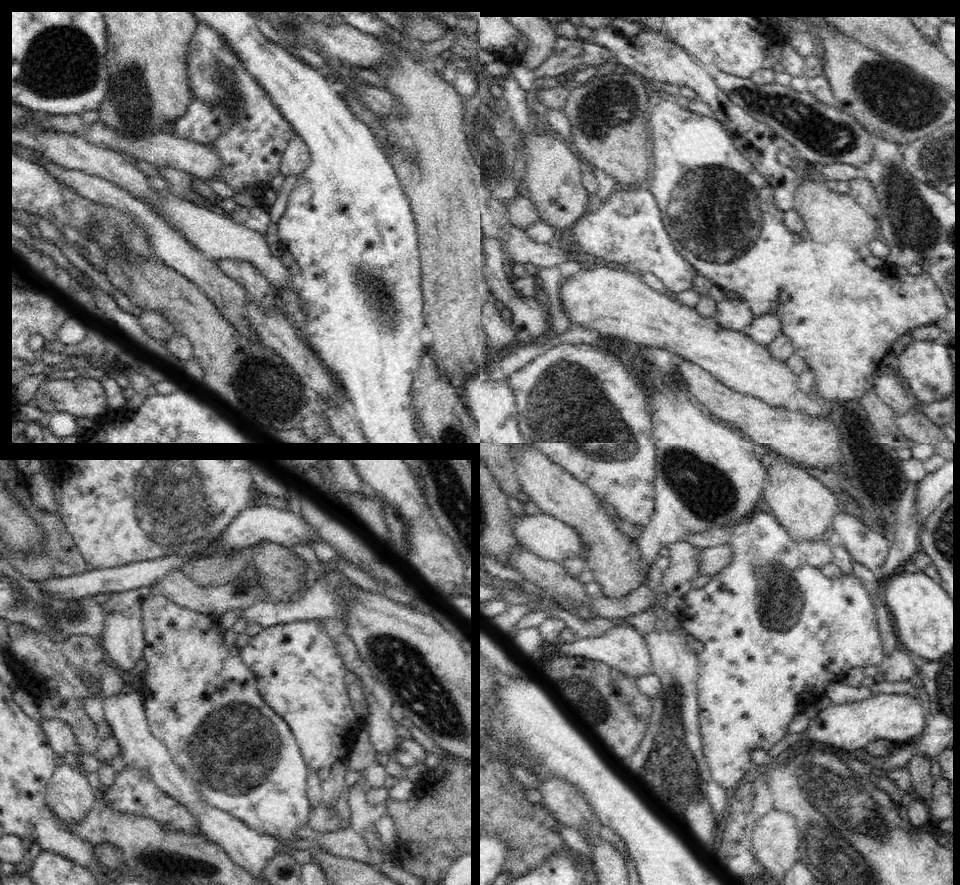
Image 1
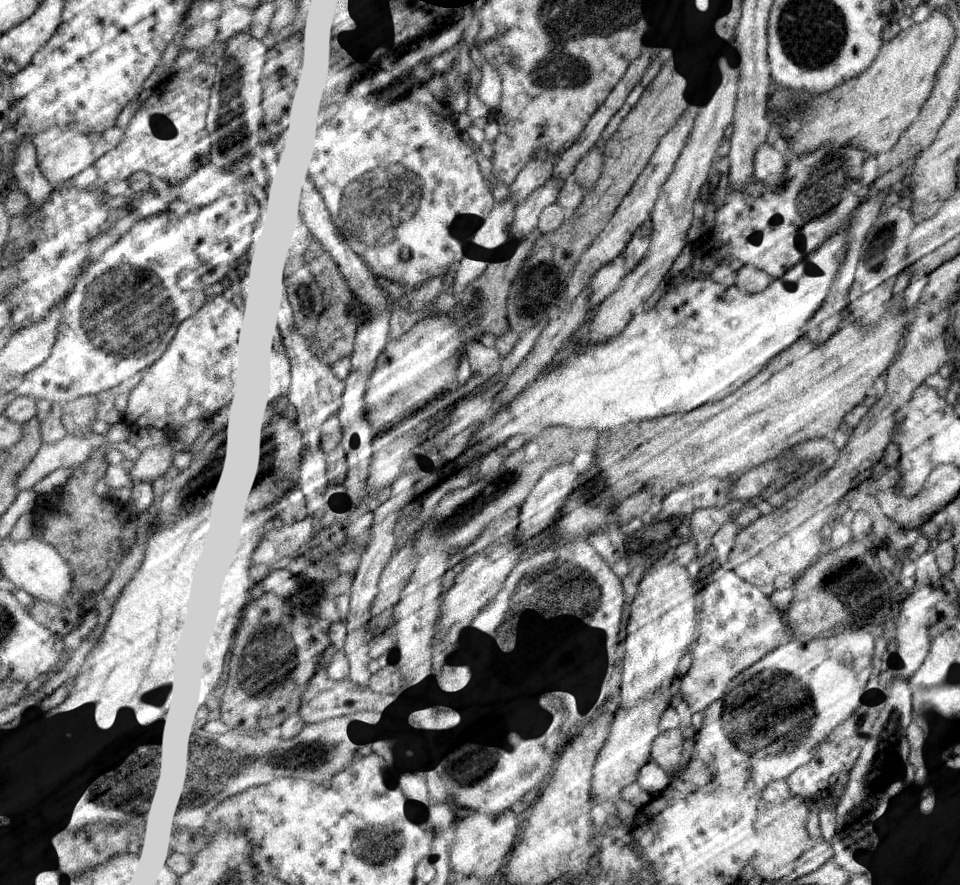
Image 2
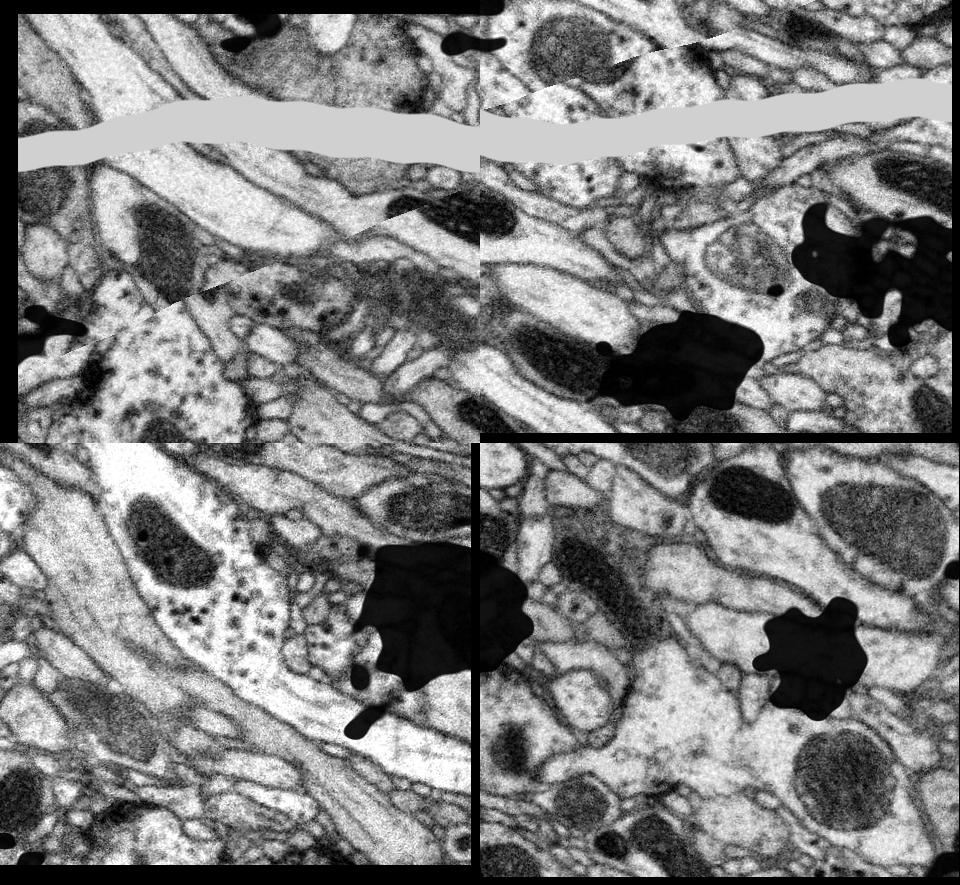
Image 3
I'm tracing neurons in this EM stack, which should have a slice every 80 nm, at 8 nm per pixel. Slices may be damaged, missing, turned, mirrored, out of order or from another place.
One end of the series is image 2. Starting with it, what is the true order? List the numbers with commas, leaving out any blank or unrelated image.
2, 1, 3

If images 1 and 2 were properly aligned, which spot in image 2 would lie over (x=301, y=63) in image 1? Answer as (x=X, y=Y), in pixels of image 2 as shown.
(x=847, y=267)

